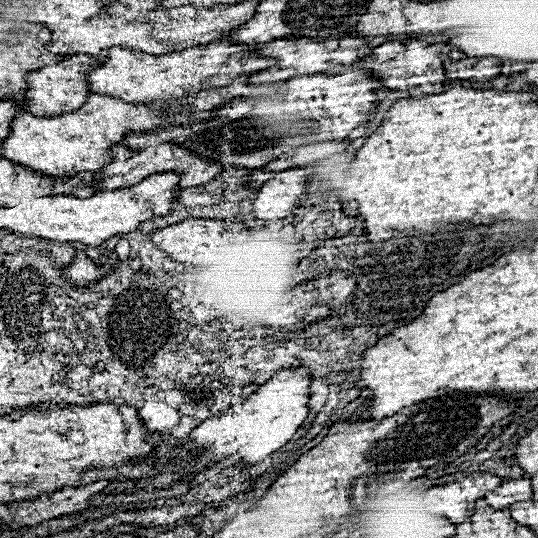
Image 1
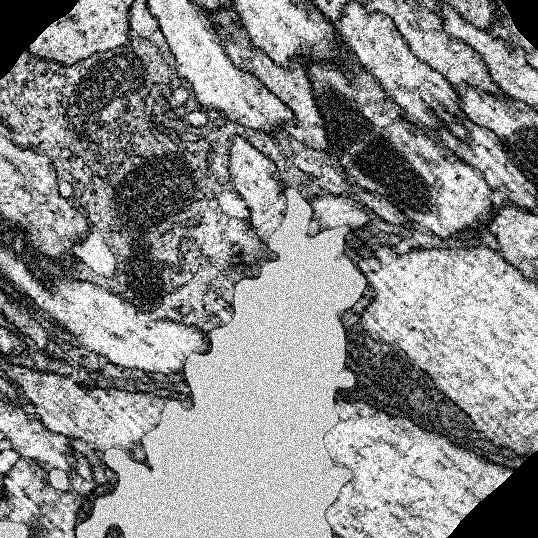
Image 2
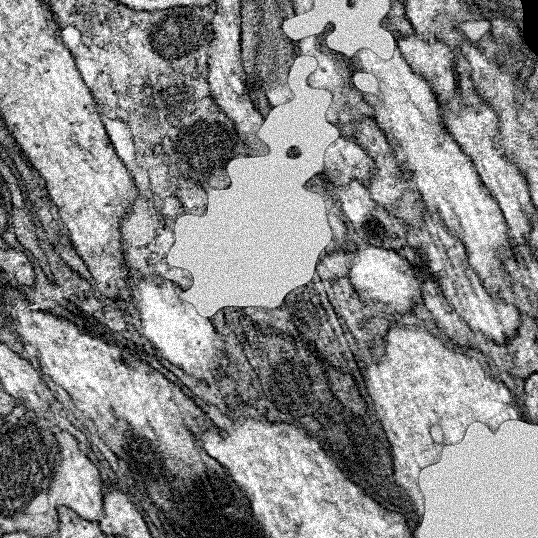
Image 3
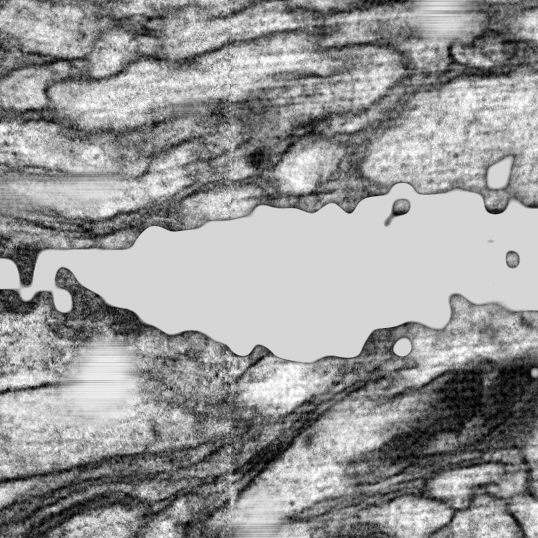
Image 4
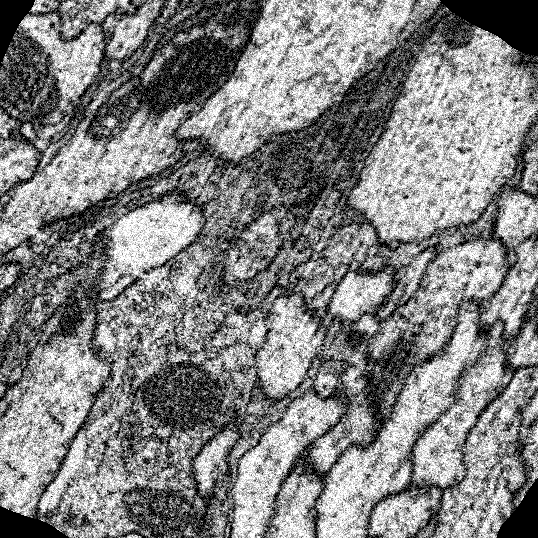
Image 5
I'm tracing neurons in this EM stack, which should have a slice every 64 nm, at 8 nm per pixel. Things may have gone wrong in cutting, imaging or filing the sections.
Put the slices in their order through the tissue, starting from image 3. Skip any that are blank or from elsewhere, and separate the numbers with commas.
3, 4, 5, 1, 2

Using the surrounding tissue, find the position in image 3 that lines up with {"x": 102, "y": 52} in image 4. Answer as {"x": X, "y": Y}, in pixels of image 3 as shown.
{"x": 424, "y": 43}

